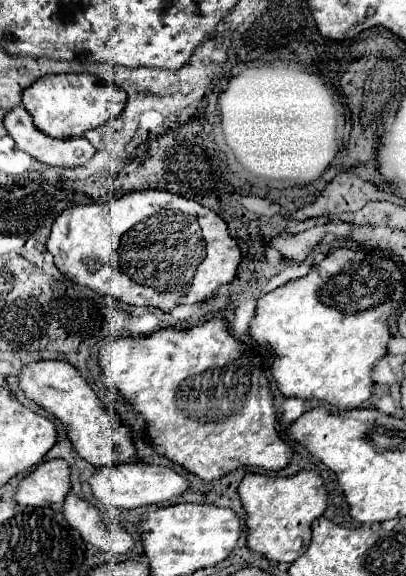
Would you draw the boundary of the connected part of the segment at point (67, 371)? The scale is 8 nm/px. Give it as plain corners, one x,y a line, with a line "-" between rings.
40,360
30,362
22,368
18,376
18,386
24,392
28,400
44,408
48,414
58,418
66,430
66,436
72,442
72,448
76,454
90,462
92,466
114,466
121,464
121,455
129,455
130,460
136,456
130,430
114,420
102,400
94,394
94,390
84,382
84,378
78,374
78,370
68,362
58,360

